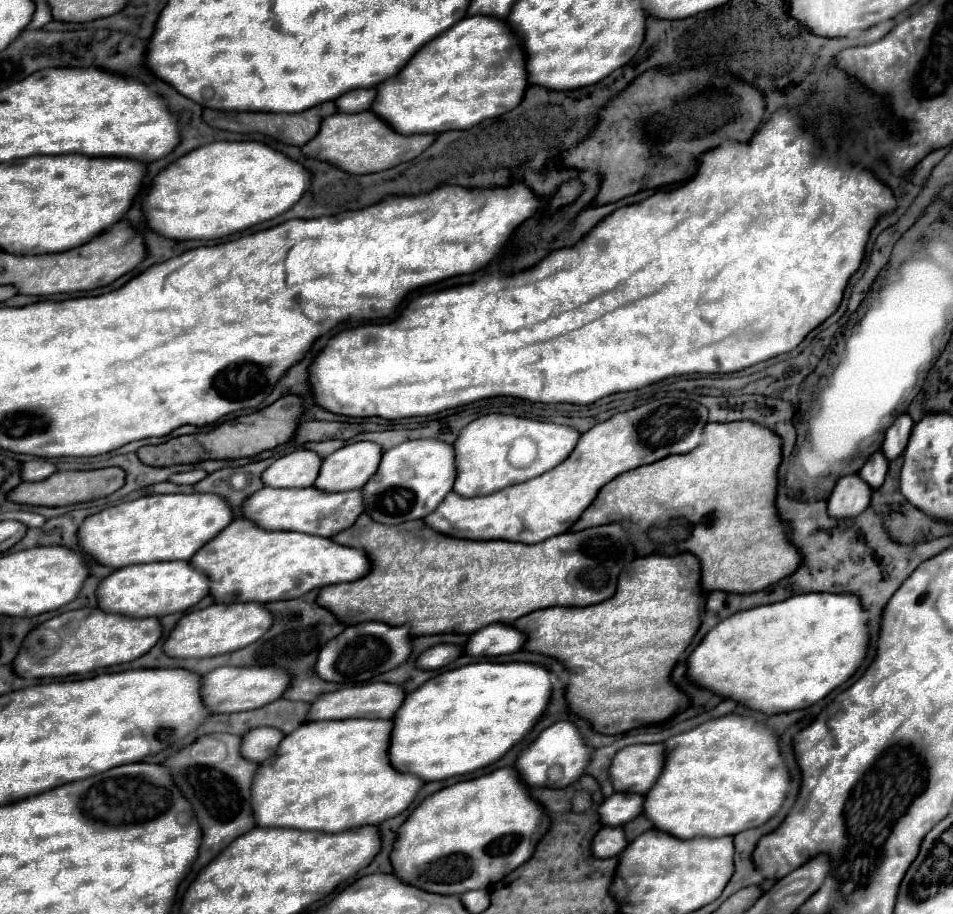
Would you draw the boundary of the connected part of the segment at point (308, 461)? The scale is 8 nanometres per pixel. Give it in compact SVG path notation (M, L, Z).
M293 451L285 457L279 457L271 467L261 475L267 487L311 487L319 475L321 457L313 451Z

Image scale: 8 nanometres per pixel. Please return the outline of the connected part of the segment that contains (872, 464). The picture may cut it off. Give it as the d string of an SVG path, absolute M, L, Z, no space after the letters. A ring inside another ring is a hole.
M877 451L875 455L869 457L869 461L861 467L859 471L859 477L875 491L883 485L885 481L885 473L887 473L887 467L889 467L889 461L885 459L885 455L881 451Z

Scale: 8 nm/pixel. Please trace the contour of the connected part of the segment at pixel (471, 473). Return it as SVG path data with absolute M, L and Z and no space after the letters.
M485 415L461 429L455 449L457 477L453 491L461 497L489 495L503 487L529 481L569 457L579 433L565 425L541 423L513 415Z

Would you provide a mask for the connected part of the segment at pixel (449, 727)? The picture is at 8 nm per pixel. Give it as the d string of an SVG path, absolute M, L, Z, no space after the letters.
M471 663L445 671L417 687L405 697L405 703L393 715L389 739L389 763L401 773L421 777L425 783L441 781L455 775L473 773L499 761L517 745L543 715L551 693L551 673L529 663Z

